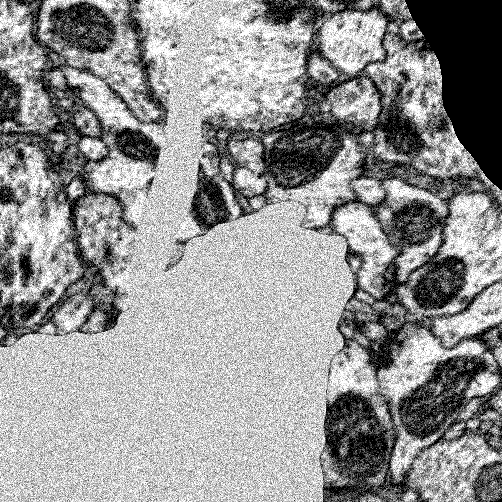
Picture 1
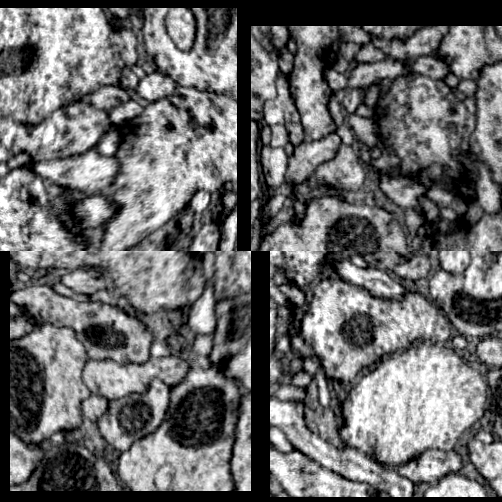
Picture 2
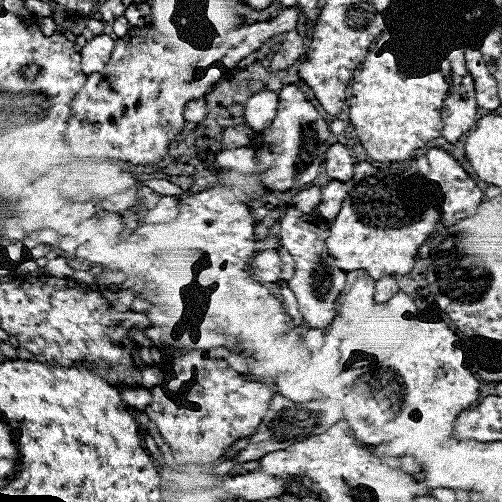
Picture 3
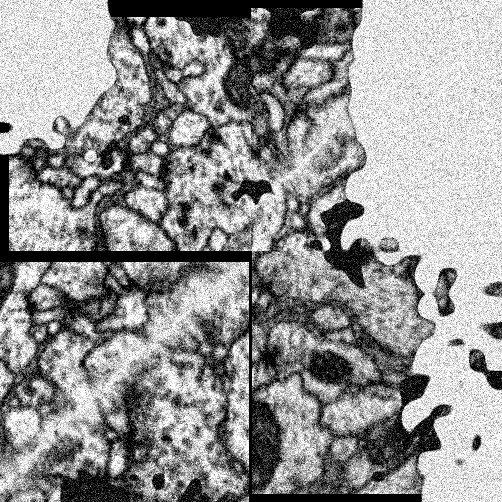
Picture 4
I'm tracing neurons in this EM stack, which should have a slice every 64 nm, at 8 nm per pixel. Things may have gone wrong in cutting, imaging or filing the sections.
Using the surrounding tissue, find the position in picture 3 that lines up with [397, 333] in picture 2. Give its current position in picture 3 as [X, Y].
[350, 52]

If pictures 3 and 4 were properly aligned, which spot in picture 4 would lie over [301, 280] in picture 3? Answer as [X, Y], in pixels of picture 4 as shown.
[339, 348]

